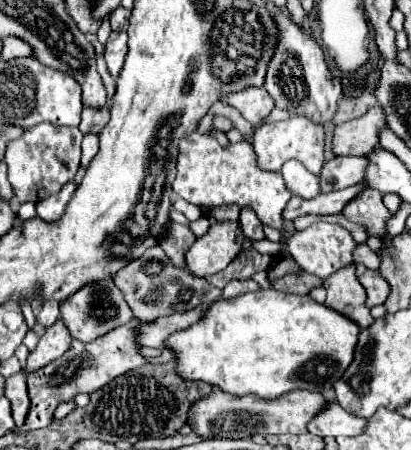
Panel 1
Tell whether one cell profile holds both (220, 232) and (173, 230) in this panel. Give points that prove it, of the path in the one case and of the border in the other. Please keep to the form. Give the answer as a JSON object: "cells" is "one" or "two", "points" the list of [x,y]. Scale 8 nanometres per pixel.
{"cells":"two","points":[[185,270],[186,253],[188,252],[188,249],[190,249],[190,247],[196,242],[197,238]]}

